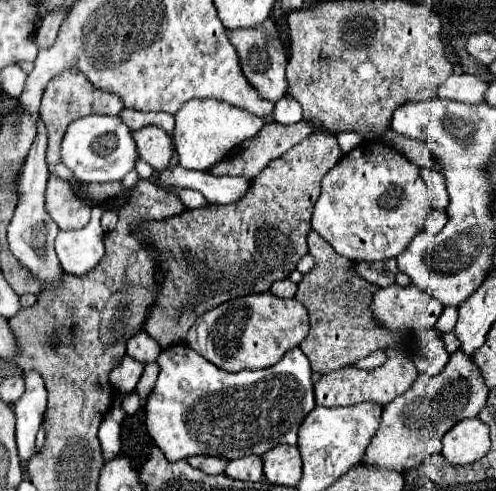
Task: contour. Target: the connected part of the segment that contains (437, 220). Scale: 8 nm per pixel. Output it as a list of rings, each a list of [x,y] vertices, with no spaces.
[[[431,210],[429,216],[427,216],[427,222],[425,222],[425,230],[429,234],[437,234],[447,222],[447,214],[445,210]]]

